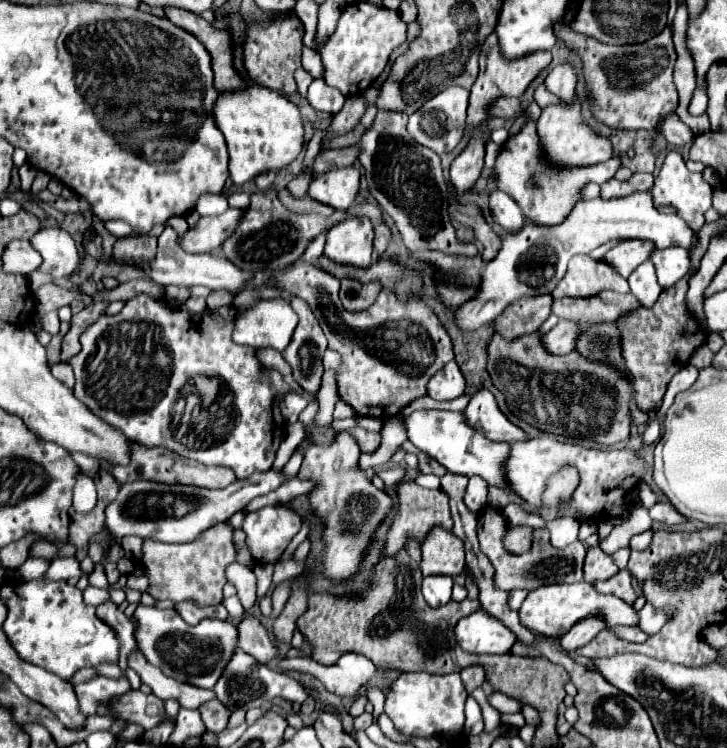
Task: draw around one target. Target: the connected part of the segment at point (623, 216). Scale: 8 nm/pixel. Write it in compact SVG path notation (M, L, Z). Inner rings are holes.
M650 190L636 192L624 198L610 198L610 200L596 198L578 202L562 224L556 226L526 224L522 230L502 236L502 246L498 254L484 266L482 284L476 296L468 300L464 306L460 306L456 312L458 328L462 332L476 330L484 322L490 322L496 316L500 316L500 312L508 304L520 298L532 298L552 292L560 282L560 278L564 276L568 260L574 254L588 254L594 248L614 238L652 240L660 250L670 246L682 246L690 250L696 244L698 234L692 228L688 228L688 224L684 224L684 220L680 220L680 216L676 216L674 212L672 214L658 212L652 204Z

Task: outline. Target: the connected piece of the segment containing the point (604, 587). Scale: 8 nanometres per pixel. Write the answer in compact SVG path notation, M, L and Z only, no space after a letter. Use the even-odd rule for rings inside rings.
M620 570L616 576L612 576L608 580L598 580L594 584L594 588L600 594L614 594L614 596L618 596L626 604L632 604L636 600L636 592L632 590L632 576L630 576L628 570Z

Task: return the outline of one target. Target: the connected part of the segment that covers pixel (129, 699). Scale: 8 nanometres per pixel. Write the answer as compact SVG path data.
M130 690L124 696L118 696L110 702L108 710L122 720L136 722L142 728L154 728L164 716L164 700L154 694L144 694L140 690Z

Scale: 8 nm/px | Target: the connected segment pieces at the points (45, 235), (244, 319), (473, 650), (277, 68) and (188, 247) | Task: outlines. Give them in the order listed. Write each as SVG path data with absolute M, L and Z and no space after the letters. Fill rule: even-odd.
M44 226L30 238L30 242L42 256L38 270L50 274L54 280L68 278L80 266L74 238L62 228Z
M282 298L260 300L234 318L232 340L252 348L284 350L298 324L292 306Z
M484 610L460 618L454 636L460 648L470 654L504 654L516 642L516 636Z
M286 16L286 18L278 18L274 22L268 22L266 26L262 26L262 24L246 26L244 32L246 32L244 66L250 74L250 78L256 84L276 90L284 96L296 93L294 72L298 68L302 68L302 32L304 32L304 28L300 28L300 20L296 20L296 16Z
M228 208L220 216L200 218L194 228L188 228L184 236L178 236L180 248L184 248L186 252L214 252L234 232L238 220L240 212L232 208Z

